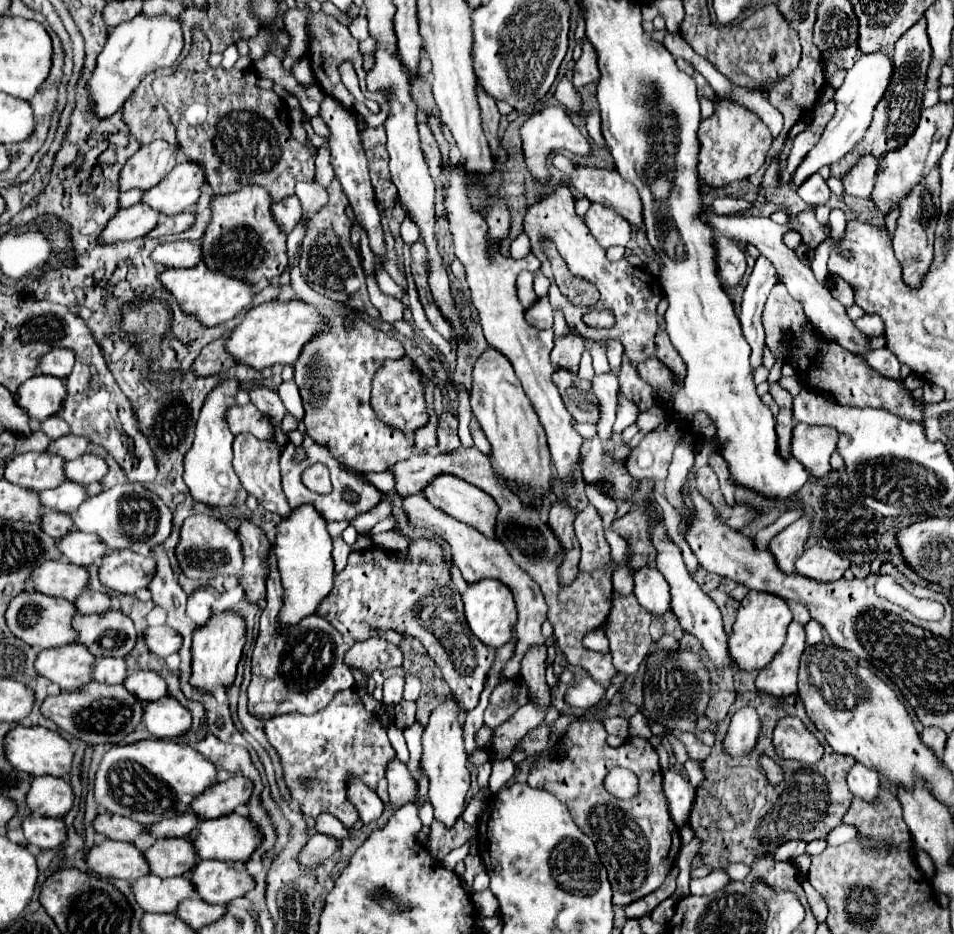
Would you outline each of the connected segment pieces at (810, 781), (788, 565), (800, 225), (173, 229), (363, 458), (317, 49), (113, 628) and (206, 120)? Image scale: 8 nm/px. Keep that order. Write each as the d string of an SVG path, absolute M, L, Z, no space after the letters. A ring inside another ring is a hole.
M738 692L728 716L718 726L716 742L712 754L702 762L704 778L696 788L696 800L690 812L690 828L700 840L700 858L710 868L728 868L732 862L752 864L756 858L774 852L788 840L820 840L842 822L852 794L846 786L846 774L854 764L854 758L838 754L824 744L824 758L812 766L796 760L782 760L774 754L772 730L782 716L800 716L800 702L796 696L776 698L760 692ZM754 706L762 720L762 736L758 746L750 756L732 758L720 752L722 738L726 736L730 716L742 708ZM760 758L772 758L780 768L784 768L784 780L780 784L770 784L760 768ZM798 794L798 798L790 798Z
M800 518L796 522L792 522L790 526L786 526L780 534L776 534L770 544L768 550L776 560L776 566L784 572L784 574L792 574L794 572L794 562L802 556L804 552L804 542L810 534L810 518Z
M804 210L798 216L792 216L788 222L790 230L796 230L802 236L802 242L810 248L818 248L820 242L824 242L830 234L828 228L820 226L820 222L814 216L814 210Z
M182 212L182 214L176 214L176 216L164 218L146 236L148 238L160 238L160 236L166 236L166 234L178 234L178 232L184 232L186 228L190 228L192 224L194 224L194 214L192 212Z
M350 306L342 308L318 308L318 314L326 322L326 330L312 338L302 348L298 362L294 364L294 382L300 388L302 404L304 404L304 424L306 434L314 438L314 442L326 446L336 460L348 464L356 472L384 472L400 460L406 460L414 452L414 444L406 440L400 430L388 428L380 422L370 406L370 386L376 370L382 368L384 360L398 360L404 356L404 348L398 340L384 334L382 330L374 328L370 322L362 320L356 310ZM346 318L352 320L352 326L346 328Z
M322 12L308 16L308 28L314 34L314 42L310 44L310 64L312 64L312 70L314 70L314 76L320 84L320 88L326 94L330 94L332 98L336 98L338 102L342 102L346 108L352 110L354 96L344 88L344 84L340 80L340 74L338 74L338 66L348 60L348 62L354 64L354 68L360 76L366 76L366 72L362 70L362 54L358 50L358 40L352 38L352 34L348 32L348 26L340 24L334 16L326 16Z
M106 610L90 616L76 614L74 630L78 632L76 640L82 642L96 658L124 658L136 644L134 622L120 610Z
M200 28L192 30L192 48L188 56L178 64L170 76L158 76L154 80L154 92L158 100L168 110L176 130L180 150L186 158L198 166L204 166L206 180L214 194L230 194L240 188L240 184L258 184L270 192L272 202L278 202L294 194L296 182L314 182L314 158L318 150L310 144L300 144L292 140L286 116L286 104L274 90L260 90L256 86L256 70L250 58L238 58L236 66L226 72L222 66L208 66L210 42Z

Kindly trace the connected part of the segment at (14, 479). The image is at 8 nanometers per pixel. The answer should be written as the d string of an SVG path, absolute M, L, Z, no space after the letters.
M26 452L14 456L4 470L4 478L12 484L18 484L26 490L46 490L62 484L64 476L64 460L46 452Z

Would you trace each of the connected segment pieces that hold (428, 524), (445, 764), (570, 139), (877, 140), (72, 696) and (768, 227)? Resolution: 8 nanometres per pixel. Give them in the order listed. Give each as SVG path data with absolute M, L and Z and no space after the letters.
M414 494L414 496L406 496L402 500L404 512L408 516L408 524L412 528L430 528L436 536L440 536L442 540L448 542L448 546L452 548L452 560L454 564L460 568L462 576L466 582L480 582L484 578L494 578L504 582L512 592L514 592L514 600L516 600L516 610L518 610L518 622L514 628L514 636L516 636L516 648L512 658L506 662L506 666L502 668L502 678L506 680L516 680L520 678L520 662L526 656L526 652L532 646L540 646L546 642L546 638L542 636L540 628L542 622L546 620L546 602L542 596L542 590L536 586L536 582L510 558L510 554L506 552L506 548L496 542L494 538L486 538L484 534L480 534L478 530L474 530L472 526L466 526L464 522L458 522L456 518L444 514L442 510L436 510L426 498L424 494Z
M452 698L442 700L442 704L432 712L430 722L422 736L422 770L428 778L428 802L434 808L434 820L442 822L444 826L454 826L458 816L462 814L466 806L466 794L470 790L470 772L466 766L466 752L464 752L464 740L462 740L462 726L458 720L458 714L462 714L458 702Z
M561 106L545 107L532 114L524 122L524 126L520 128L520 138L522 138L522 152L524 152L526 166L528 166L530 174L544 186L550 180L550 172L548 172L548 166L546 166L550 154L554 154L554 152L572 152L572 154L580 154L580 156L590 156L590 152L592 152L590 142L572 124L568 110Z
M920 18L896 42L896 52L892 58L896 70L890 78L890 90L886 90L882 102L878 102L878 110L874 110L874 122L870 124L870 130L866 130L866 138L862 138L862 142L858 142L858 146L854 146L854 150L850 150L846 158L842 158L842 162L836 162L832 166L832 176L844 178L844 174L850 170L850 166L858 162L860 156L870 152L876 158L882 158L886 152L896 150L898 146L906 142L906 138L914 132L914 126L918 126L918 118L922 110L922 96L924 96L924 86L926 86L924 74L920 74L916 68L928 68L930 58L932 58L932 48L926 34L926 18Z
M88 682L82 686L82 690L76 692L60 692L56 696L48 696L40 712L44 718L50 718L58 728L68 732L70 736L82 740L84 744L120 744L122 738L142 722L144 704L134 698L122 684L100 684L100 682Z
M702 210L702 220L710 222L710 226L714 226L714 230L718 234L722 234L722 236L738 242L738 244L744 244L744 246L746 244L754 244L760 250L760 254L766 256L776 266L780 282L784 282L788 292L792 294L792 298L796 298L804 306L804 314L812 322L814 330L818 330L826 340L834 340L842 348L846 348L852 354L860 356L864 362L868 362L868 366L872 370L876 370L884 378L892 378L892 380L902 382L902 378L900 378L900 362L896 360L896 356L888 348L872 348L870 346L870 338L866 334L862 334L854 326L854 322L846 314L846 308L832 296L830 288L826 284L820 284L814 278L812 268L808 264L802 264L800 258L794 254L794 250L790 250L782 242L782 234L788 230L786 226L776 224L770 218L758 218L758 216L718 216L712 210Z

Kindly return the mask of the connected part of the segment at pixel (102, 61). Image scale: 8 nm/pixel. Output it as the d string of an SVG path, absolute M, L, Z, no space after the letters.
M134 16L130 22L122 22L112 28L106 40L106 46L96 58L96 68L92 78L86 84L88 98L92 102L92 114L98 120L110 118L116 110L122 108L132 90L154 70L162 66L172 66L180 56L184 46L180 22L172 16Z

